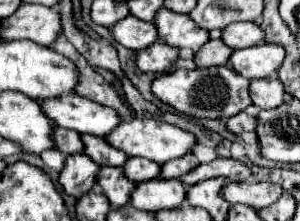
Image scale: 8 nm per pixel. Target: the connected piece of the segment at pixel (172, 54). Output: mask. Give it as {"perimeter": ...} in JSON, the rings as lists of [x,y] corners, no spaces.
{"perimeter":[[[154,42],[148,48],[136,52],[136,66],[142,72],[162,74],[174,64],[176,58],[178,58],[178,50],[176,48],[170,48],[164,42]]]}

